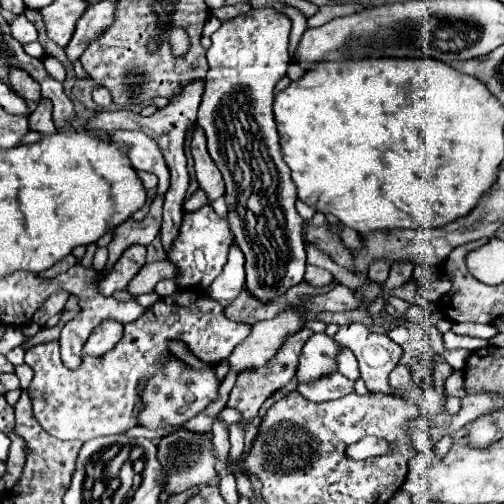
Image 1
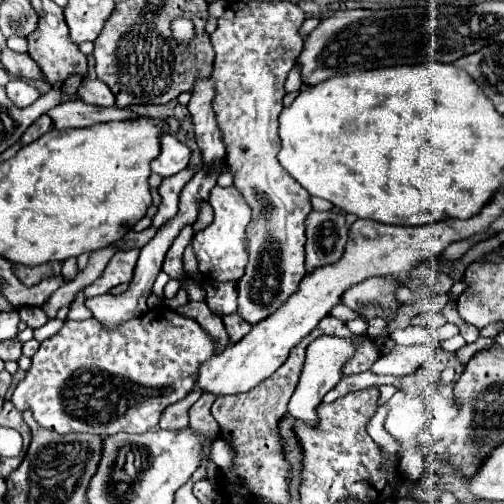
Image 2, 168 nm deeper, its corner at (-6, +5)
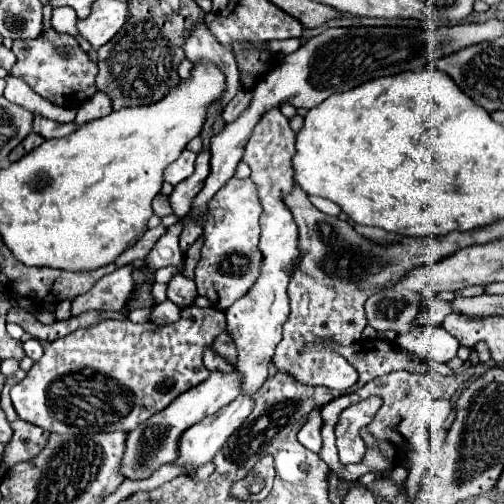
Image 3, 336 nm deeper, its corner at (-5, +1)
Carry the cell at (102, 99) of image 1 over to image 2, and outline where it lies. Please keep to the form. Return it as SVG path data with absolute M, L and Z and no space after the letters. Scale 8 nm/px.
M84 78L78 88L78 96L82 102L92 104L92 106L114 106L114 94L100 80Z

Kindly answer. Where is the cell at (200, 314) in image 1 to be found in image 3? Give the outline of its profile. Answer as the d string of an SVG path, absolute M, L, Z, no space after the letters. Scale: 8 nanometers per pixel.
M189 306L189 308L181 310L181 318L175 324L165 324L165 326L155 324L155 322L135 324L135 322L129 322L129 320L101 320L95 326L77 328L75 332L71 332L71 334L59 338L59 340L47 342L41 360L37 360L33 364L33 368L27 372L27 376L11 388L11 400L13 400L13 406L17 410L17 416L21 420L25 420L25 422L31 422L31 424L47 430L47 432L57 432L57 434L97 434L97 432L125 432L125 434L129 434L141 422L145 422L149 416L153 416L153 414L161 412L163 408L167 408L179 394L183 394L185 390L197 386L201 380L205 380L209 376L209 370L203 364L203 348L207 344L211 344L225 330L225 326L227 326L227 322L225 322L225 314L221 310Z

